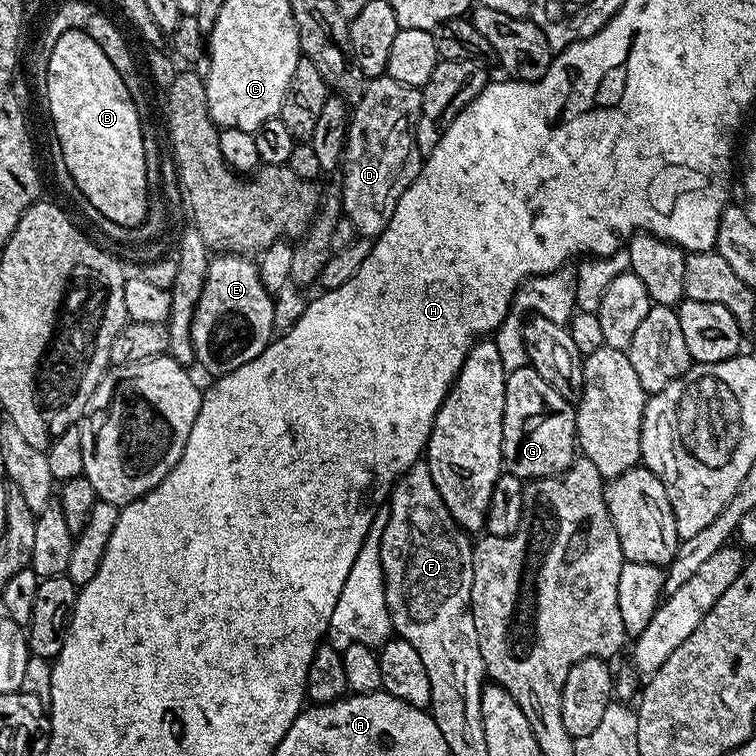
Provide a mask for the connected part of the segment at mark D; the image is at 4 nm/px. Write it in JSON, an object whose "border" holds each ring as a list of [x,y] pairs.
{"border":[[[386,74],[371,77],[365,84],[368,85],[365,86],[360,101],[357,102],[356,108],[354,104],[351,109],[348,121],[348,141],[344,143],[342,212],[361,237],[376,238],[390,222],[394,214],[394,206],[398,206],[398,198],[402,198],[404,191],[420,173],[422,153],[416,145],[414,129],[416,119],[420,116],[422,98],[420,97],[421,89],[411,88],[402,82],[394,82],[394,78]]]}

